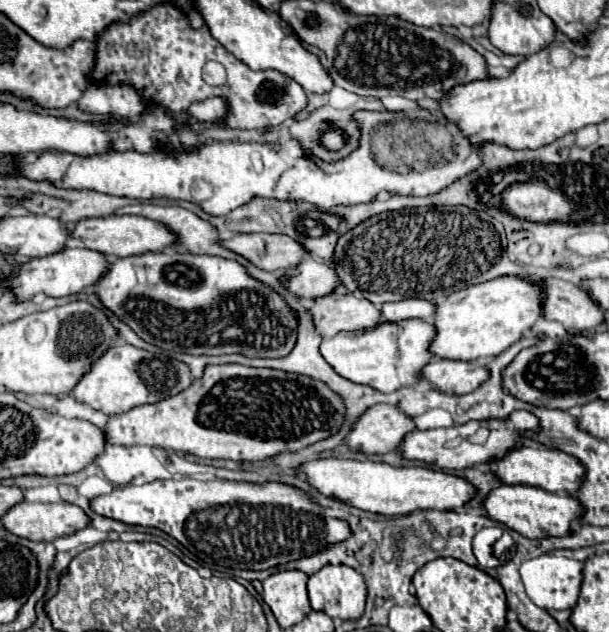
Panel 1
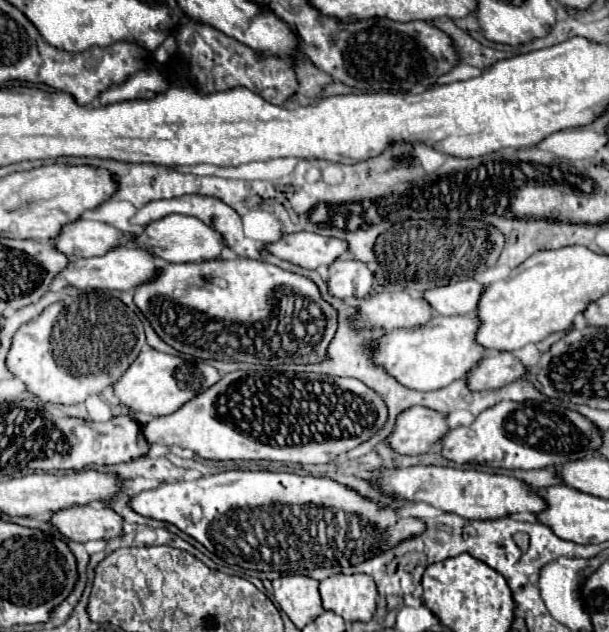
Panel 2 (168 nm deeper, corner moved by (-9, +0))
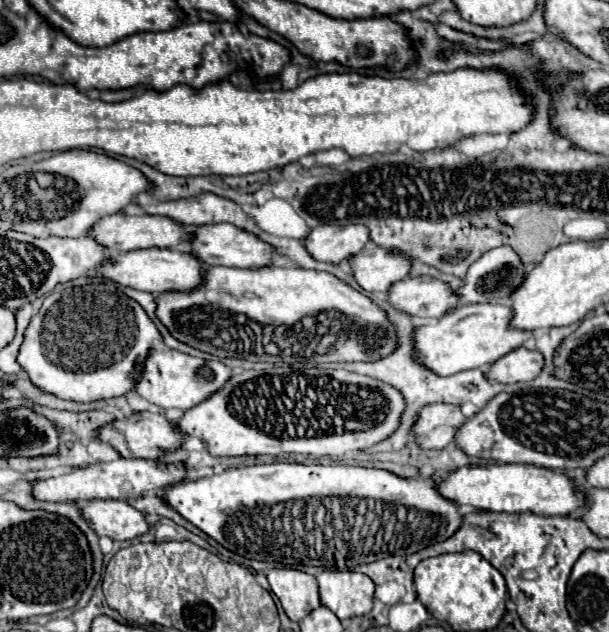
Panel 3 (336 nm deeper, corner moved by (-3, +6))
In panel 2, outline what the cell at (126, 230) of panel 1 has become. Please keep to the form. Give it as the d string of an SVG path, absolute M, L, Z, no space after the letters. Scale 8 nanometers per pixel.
M170 215L170 217L162 217L162 221L152 221L150 225L144 225L144 229L136 233L134 245L146 249L156 259L164 259L170 263L216 259L224 247L220 235L212 227L204 225L196 217L186 217L186 215Z

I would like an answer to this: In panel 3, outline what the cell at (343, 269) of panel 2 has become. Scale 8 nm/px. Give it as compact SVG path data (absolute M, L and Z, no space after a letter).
M368 243L364 251L350 259L350 265L354 269L356 281L364 291L388 291L392 283L408 277L412 257Z

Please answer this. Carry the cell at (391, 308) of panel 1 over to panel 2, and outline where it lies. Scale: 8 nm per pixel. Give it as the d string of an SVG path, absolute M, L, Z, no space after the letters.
M474 279L466 281L456 281L446 287L436 287L422 297L426 297L428 305L434 309L434 313L440 315L468 315L476 311L478 299L482 293L482 285L476 283Z

